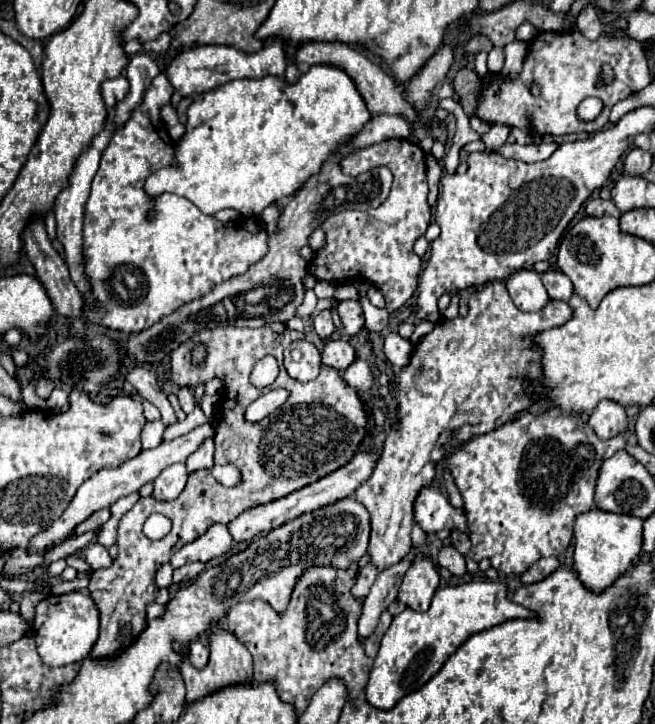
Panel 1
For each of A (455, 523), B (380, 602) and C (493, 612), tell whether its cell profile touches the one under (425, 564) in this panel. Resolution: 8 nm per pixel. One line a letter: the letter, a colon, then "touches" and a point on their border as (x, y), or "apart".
A: apart
B: touches (402, 577)
C: touches (427, 608)

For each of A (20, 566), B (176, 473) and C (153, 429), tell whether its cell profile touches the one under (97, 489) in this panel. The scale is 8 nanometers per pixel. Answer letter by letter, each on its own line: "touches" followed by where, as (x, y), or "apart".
A: touches (33, 553)
B: touches (166, 467)
C: touches (153, 448)

